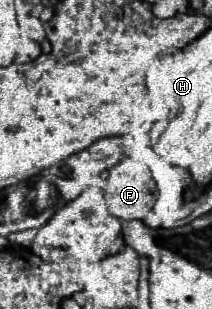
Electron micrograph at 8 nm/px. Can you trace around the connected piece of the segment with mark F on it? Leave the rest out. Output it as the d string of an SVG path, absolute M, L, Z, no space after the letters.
M124 159L118 165L114 165L108 173L108 185L106 185L106 205L110 213L122 221L144 221L150 223L154 203L158 199L158 185L150 173L150 169L134 159Z

